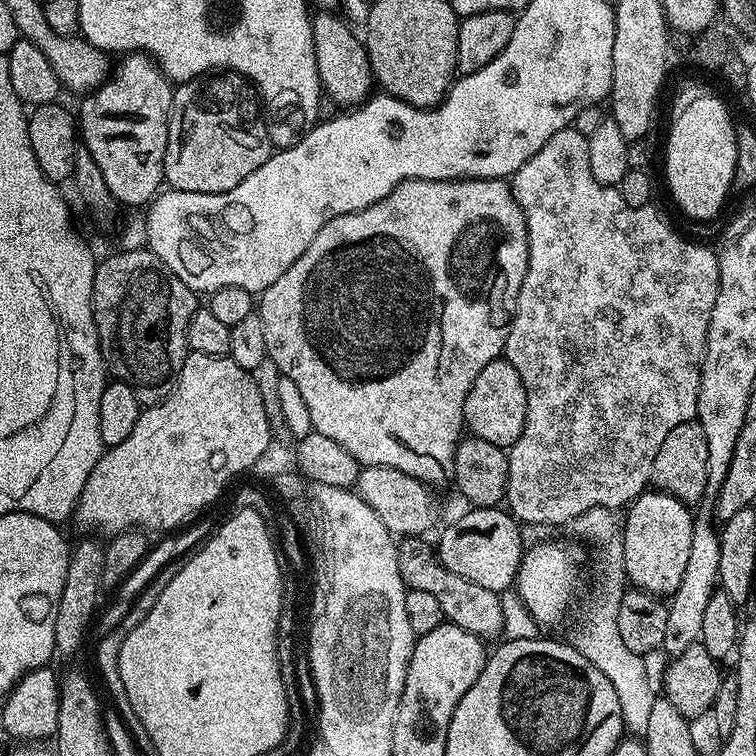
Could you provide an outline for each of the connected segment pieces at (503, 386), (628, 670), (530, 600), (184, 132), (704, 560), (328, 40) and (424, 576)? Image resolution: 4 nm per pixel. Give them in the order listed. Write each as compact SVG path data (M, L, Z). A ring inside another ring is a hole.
M503 358L491 360L482 366L482 374L474 378L474 386L470 386L470 394L466 394L464 403L464 422L467 431L478 438L486 438L486 442L494 442L494 446L505 450L524 432L526 422L526 386L522 386L522 378L518 378L518 370L510 366Z
M594 508L577 517L574 527L577 537L585 536L580 538L589 545L592 543L600 551L600 557L596 560L596 568L600 573L596 576L596 589L592 592L592 606L576 638L577 647L587 660L594 662L594 666L602 670L602 674L606 674L606 678L610 678L614 694L618 694L618 706L622 706L625 729L632 734L644 734L649 725L650 709L658 696L655 691L652 692L652 684L648 681L645 657L631 652L618 635L618 602L622 602L622 594L626 590L624 530L621 517L613 509Z
M548 540L545 544L534 545L533 548L531 545L520 559L514 592L520 597L528 613L536 619L537 625L558 623L576 600L576 591L584 580L585 545L572 540Z
M228 72L228 80L220 76L223 75L185 80L173 87L164 159L164 179L169 189L223 194L250 178L258 166L272 157L272 137L268 135L262 101L252 81L238 72Z
M708 502L701 503L692 521L690 559L686 562L686 571L682 573L682 582L678 585L678 590L667 601L666 638L664 639L663 651L668 652L669 657L682 654L682 650L686 650L700 639L704 611L706 611L706 606L712 595L718 590L720 583L718 578L719 545L720 533L714 523L713 505Z
M320 10L312 16L314 58L320 75L320 87L339 106L364 103L374 92L374 77L363 39L356 36L353 25L332 10Z
M418 536L399 541L396 553L405 585L434 594L434 599L442 606L442 614L447 623L458 626L485 642L495 641L495 636L499 637L504 631L501 593L486 590L486 586L478 586L478 582L470 582L462 578L462 574L454 574L454 570L446 570L446 566L440 564L437 549L433 545L431 548L426 541L427 539Z

